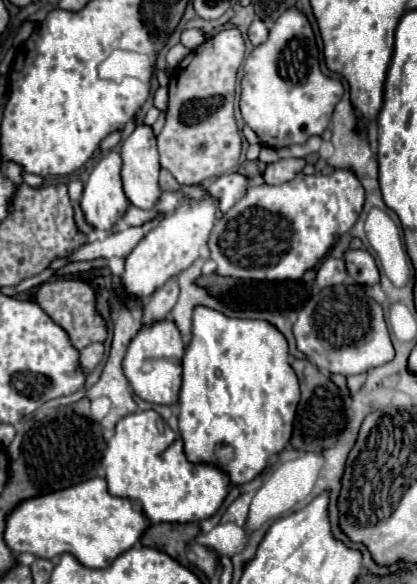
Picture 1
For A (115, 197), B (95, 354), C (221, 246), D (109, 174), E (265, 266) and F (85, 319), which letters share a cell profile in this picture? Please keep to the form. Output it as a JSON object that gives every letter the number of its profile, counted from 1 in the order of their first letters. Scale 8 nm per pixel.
{"A":1,"B":2,"C":3,"D":1,"E":3,"F":4}

